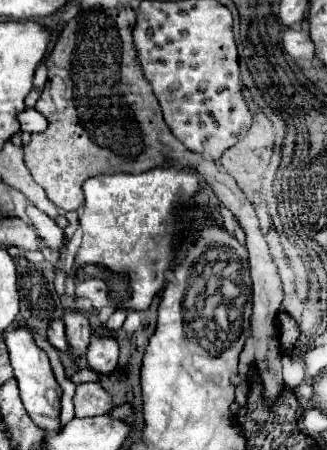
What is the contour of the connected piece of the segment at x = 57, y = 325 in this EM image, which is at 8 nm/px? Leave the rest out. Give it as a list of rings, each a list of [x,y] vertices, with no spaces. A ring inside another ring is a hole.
[[[54,320],[50,324],[50,330],[48,330],[48,340],[54,348],[62,350],[62,352],[70,352],[68,348],[68,340],[66,340],[66,328],[64,328],[64,322],[62,320]]]

